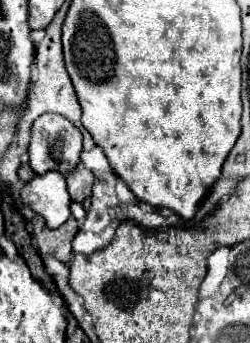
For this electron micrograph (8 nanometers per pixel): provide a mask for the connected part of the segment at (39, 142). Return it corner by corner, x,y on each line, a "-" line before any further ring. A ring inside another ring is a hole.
45,114
33,124
29,144
29,164
35,174
59,170
67,174
75,168
81,154
81,132
63,116

